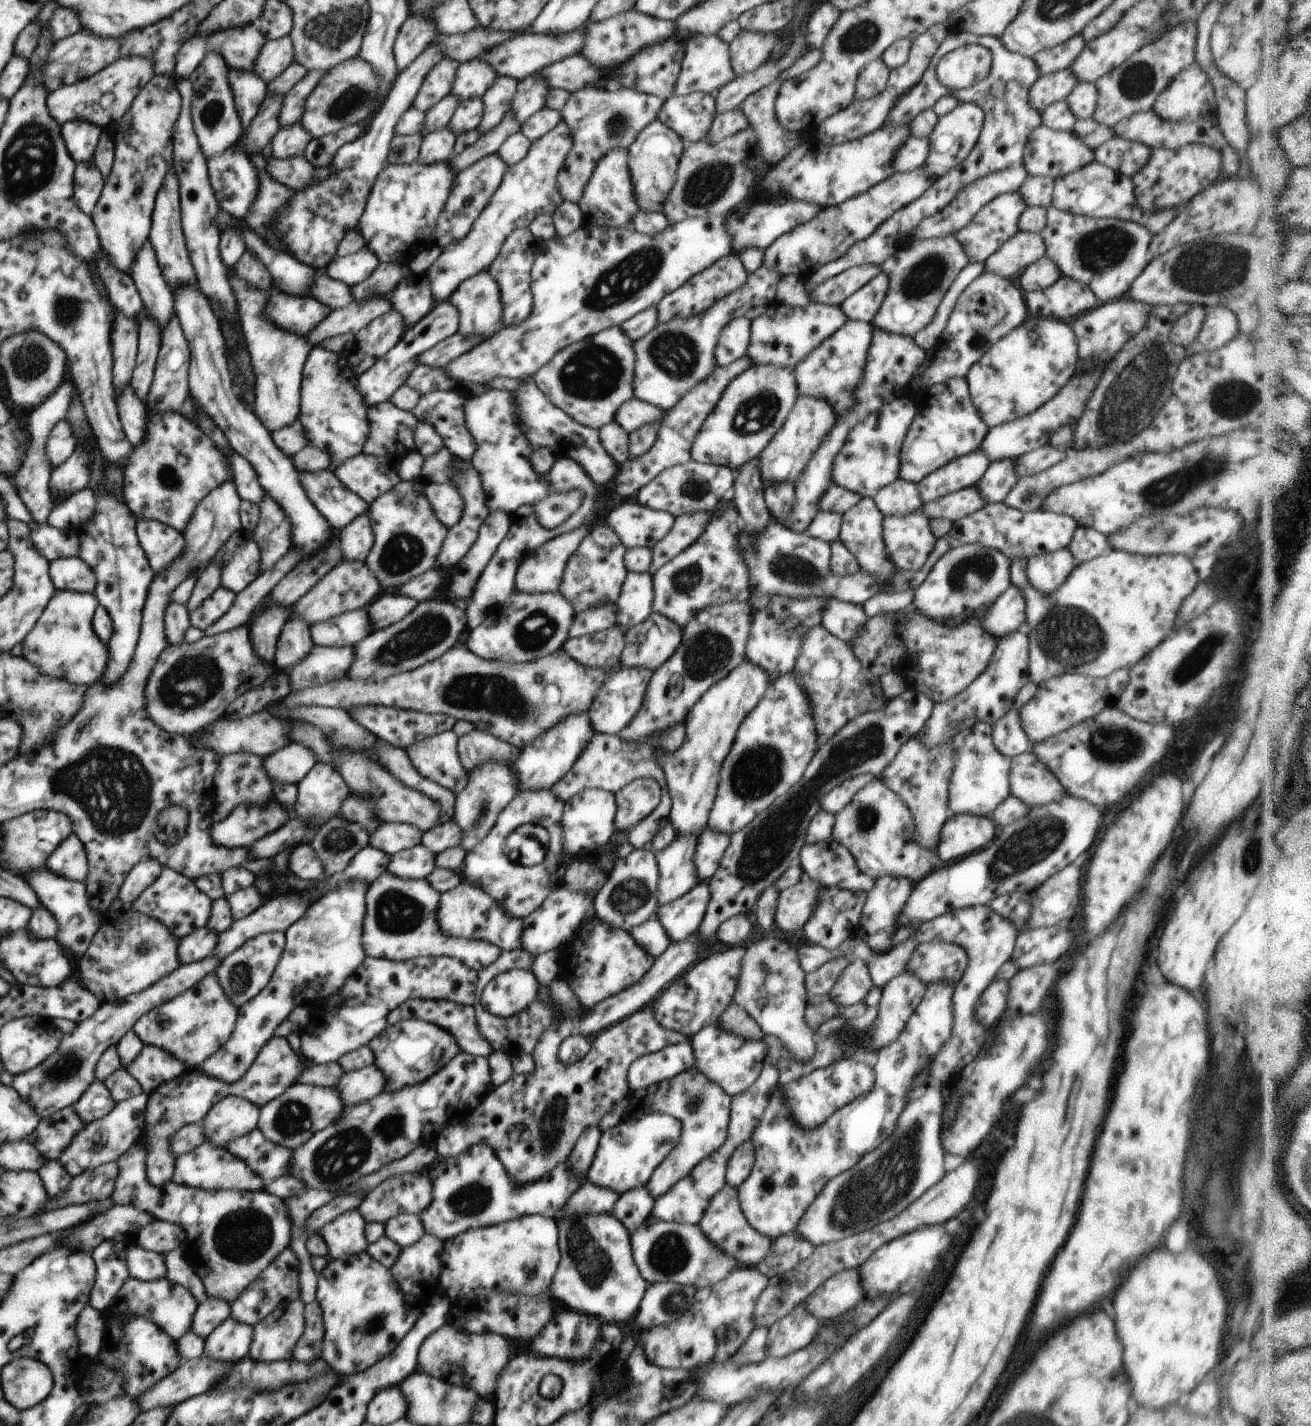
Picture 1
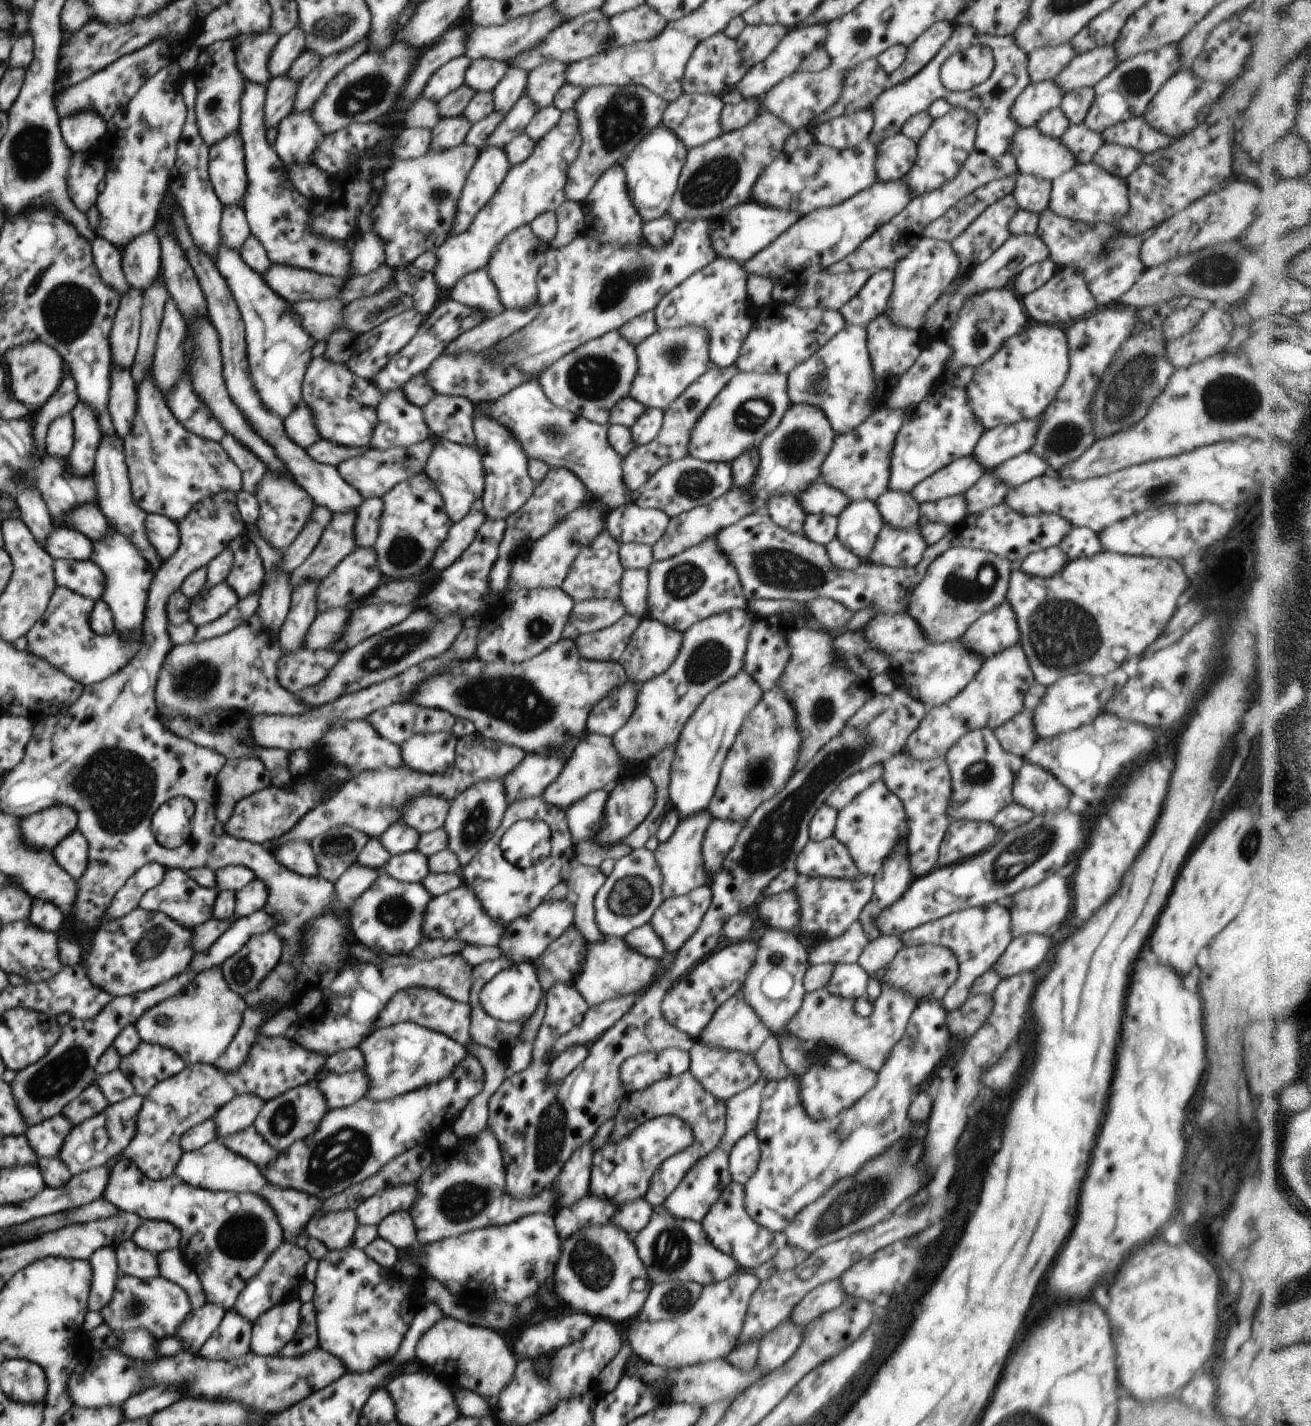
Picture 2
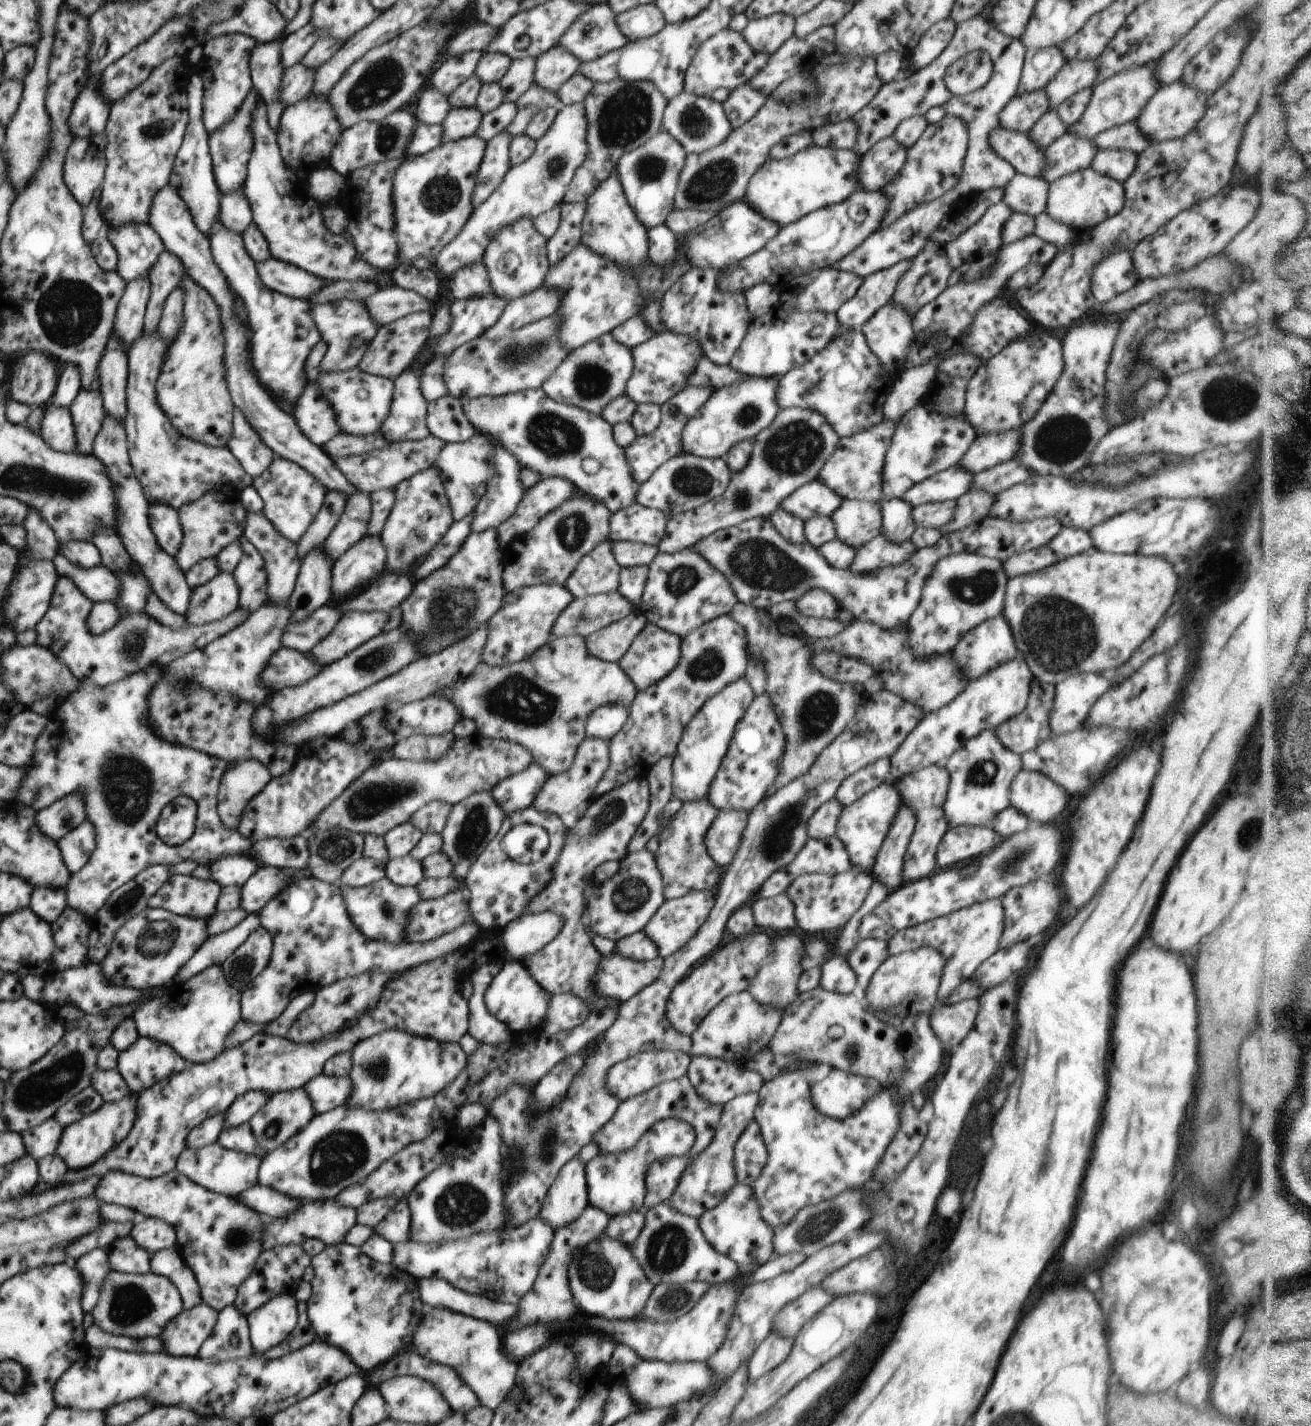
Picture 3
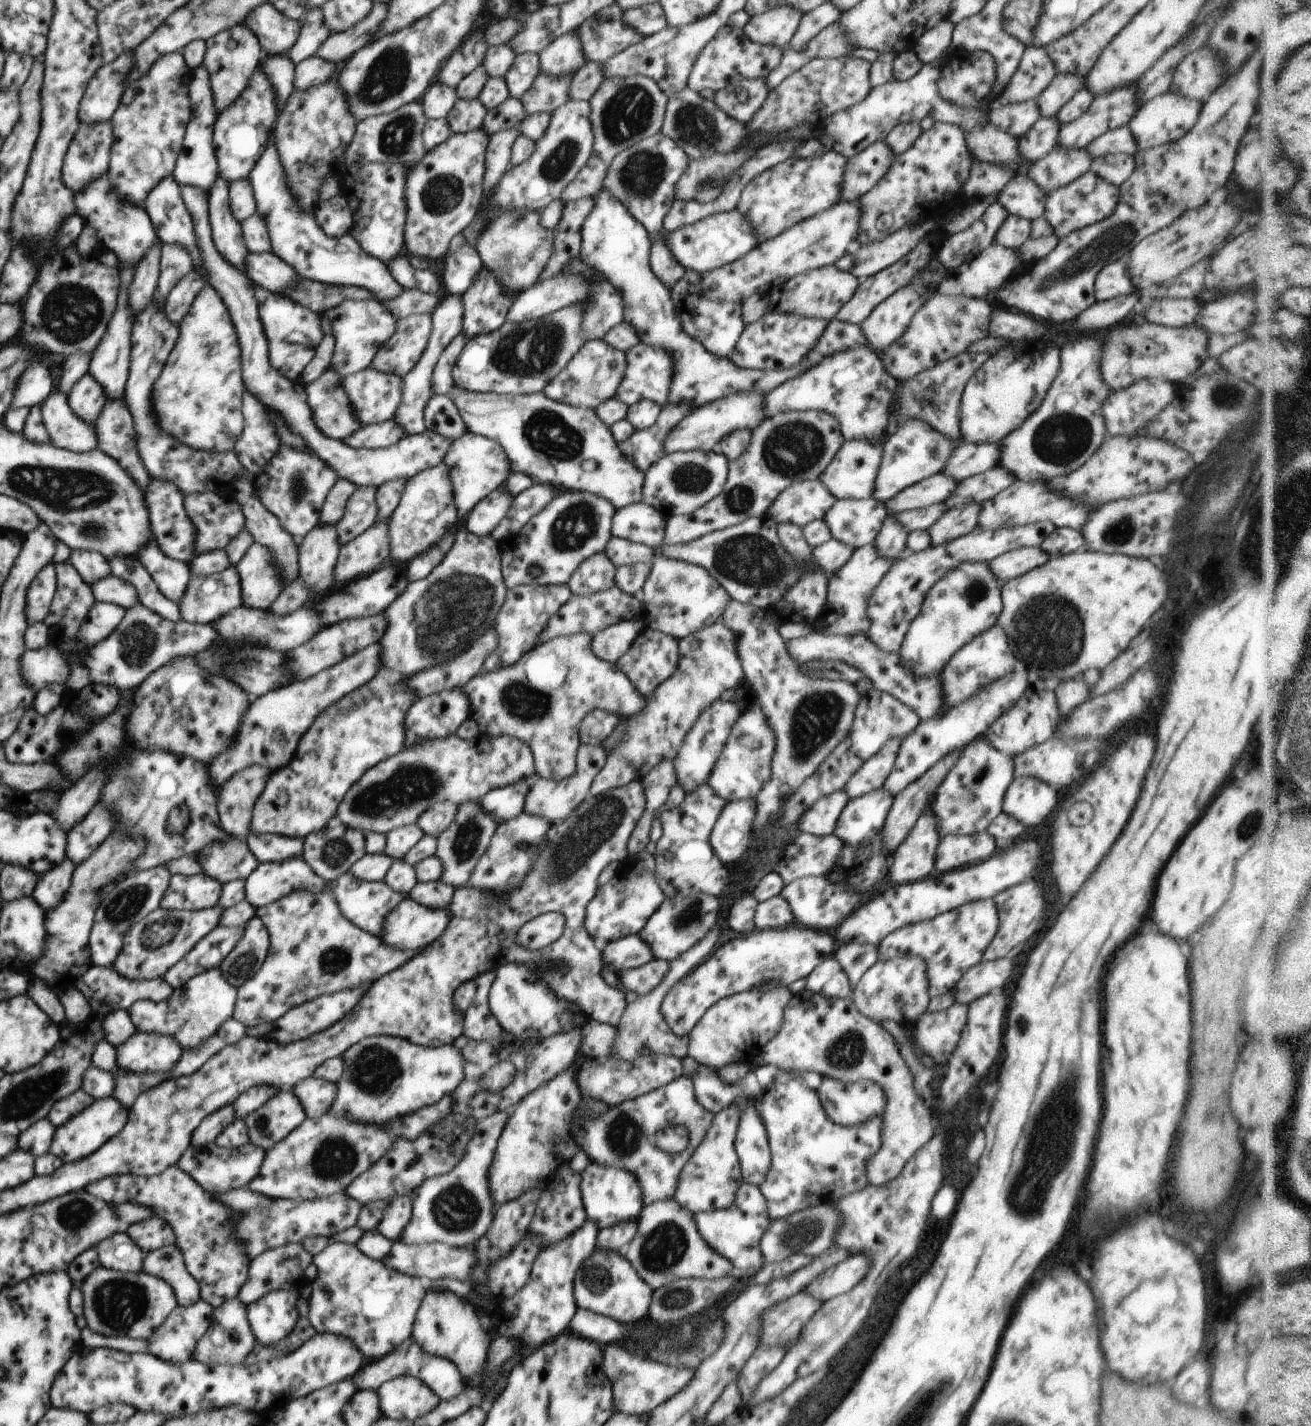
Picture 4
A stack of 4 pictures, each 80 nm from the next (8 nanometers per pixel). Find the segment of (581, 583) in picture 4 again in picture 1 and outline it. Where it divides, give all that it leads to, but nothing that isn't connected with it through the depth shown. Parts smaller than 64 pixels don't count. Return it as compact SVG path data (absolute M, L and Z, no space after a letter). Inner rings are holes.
M594 522L590 532L566 563L558 590L566 600L572 603L575 614L593 606L617 602L628 571L624 562L625 552L625 546L608 523Z

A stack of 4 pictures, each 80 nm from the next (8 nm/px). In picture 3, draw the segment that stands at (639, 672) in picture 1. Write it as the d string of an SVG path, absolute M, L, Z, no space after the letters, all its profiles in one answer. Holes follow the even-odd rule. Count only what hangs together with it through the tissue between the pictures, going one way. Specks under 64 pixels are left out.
M621 705L598 707L590 713L585 724L586 737L609 742L626 724L629 710Z

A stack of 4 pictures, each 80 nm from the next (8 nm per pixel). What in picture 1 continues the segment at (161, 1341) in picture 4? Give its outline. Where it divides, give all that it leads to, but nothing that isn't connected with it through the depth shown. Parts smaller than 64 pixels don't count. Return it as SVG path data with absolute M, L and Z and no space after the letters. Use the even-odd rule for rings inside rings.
M207 1297L207 1299L197 1306L192 1322L192 1332L196 1336L204 1339L218 1328L228 1317L231 1316L231 1304L222 1299Z

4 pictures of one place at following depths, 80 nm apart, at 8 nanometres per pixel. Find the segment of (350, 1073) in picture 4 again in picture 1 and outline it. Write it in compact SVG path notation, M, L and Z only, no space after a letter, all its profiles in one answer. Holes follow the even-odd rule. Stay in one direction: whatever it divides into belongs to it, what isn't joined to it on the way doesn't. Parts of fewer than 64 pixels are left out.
M408 1019L392 1026L388 1025L367 1045L375 1056L372 1065L376 1066L385 1077L386 1093L424 1082L462 1052L459 1044L447 1030L422 1019Z

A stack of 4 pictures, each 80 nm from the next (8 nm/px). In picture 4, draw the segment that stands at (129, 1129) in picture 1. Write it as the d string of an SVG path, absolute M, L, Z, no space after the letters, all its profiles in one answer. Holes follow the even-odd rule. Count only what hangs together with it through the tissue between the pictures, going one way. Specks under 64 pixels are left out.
M112 1096L94 1099L90 1106L86 1106L63 1125L56 1127L50 1143L50 1154L56 1155L63 1163L85 1159L123 1129L128 1113L129 1109L121 1106Z

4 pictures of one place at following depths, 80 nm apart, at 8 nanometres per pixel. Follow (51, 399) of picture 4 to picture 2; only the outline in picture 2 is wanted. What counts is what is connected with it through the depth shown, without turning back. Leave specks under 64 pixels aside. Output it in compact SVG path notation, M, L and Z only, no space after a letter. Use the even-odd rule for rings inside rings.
M70 413L54 419L47 428L45 436L47 453L58 458L66 458L73 447L74 433L73 418Z

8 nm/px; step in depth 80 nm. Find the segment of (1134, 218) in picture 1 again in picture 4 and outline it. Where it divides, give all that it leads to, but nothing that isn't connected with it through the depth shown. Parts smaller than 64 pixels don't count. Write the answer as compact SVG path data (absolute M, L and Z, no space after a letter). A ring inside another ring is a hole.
M1090 170L1070 184L1049 192L1046 197L1043 217L1053 226L1054 235L1061 239L1072 231L1108 218L1117 205L1119 190Z

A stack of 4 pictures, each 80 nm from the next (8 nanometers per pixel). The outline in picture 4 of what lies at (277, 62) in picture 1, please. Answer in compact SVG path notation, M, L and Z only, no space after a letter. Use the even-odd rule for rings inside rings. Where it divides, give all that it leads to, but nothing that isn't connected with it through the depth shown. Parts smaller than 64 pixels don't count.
M320 7L310 9L304 16L302 23L299 39L288 52L288 56L296 65L301 60L316 54L317 50L332 34L323 20L323 10Z

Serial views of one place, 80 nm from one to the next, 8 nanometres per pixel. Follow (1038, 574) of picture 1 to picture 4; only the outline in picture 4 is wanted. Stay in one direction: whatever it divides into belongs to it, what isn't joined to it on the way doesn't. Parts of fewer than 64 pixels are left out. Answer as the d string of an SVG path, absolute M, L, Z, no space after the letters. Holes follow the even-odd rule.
M1022 547L993 558L988 566L994 578L1003 585L1030 569L1046 564L1048 559L1050 559L1049 554L1040 547Z

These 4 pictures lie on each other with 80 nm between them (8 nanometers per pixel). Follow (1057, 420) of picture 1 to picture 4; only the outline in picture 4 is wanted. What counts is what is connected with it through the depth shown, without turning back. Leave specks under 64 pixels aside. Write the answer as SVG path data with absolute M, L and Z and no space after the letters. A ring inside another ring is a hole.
M962 442L956 445L941 473L960 482L998 466L1000 449L997 444Z

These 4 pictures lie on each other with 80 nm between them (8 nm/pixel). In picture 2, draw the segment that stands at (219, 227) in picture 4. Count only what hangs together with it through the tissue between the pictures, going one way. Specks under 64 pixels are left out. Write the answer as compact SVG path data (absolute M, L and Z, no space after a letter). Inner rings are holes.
M218 245L215 254L215 265L224 277L236 304L242 312L242 320L246 324L246 344L248 344L248 362L254 386L258 394L262 394L262 402L285 419L303 394L304 374L310 364L312 336L302 328L302 324L294 318L290 310L290 302L272 292L260 274L246 264L239 250Z

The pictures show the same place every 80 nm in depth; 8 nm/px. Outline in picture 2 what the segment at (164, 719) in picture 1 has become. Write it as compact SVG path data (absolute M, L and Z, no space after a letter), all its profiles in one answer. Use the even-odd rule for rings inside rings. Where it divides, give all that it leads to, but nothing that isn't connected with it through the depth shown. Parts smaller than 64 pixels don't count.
M258 614L248 618L236 630L201 643L186 643L171 648L158 675L155 702L164 716L188 714L200 716L210 708L242 708L250 714L304 714L300 702L288 702L288 690L276 680L276 662L280 658L280 640L270 638L260 626ZM368 719L363 721L342 722L323 734L326 744L326 754L330 754L336 762L346 764L350 773L359 775L365 770L376 770L381 768L398 768L404 766L399 746L392 744L389 740L382 738Z

